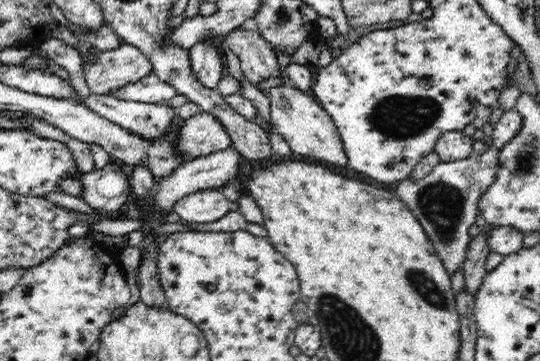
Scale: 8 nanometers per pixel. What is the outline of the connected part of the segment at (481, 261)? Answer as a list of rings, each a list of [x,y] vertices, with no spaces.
[[[481,233],[475,239],[468,242],[467,253],[463,265],[463,277],[465,280],[465,292],[477,295],[482,279],[488,272],[486,270],[486,259],[490,254],[488,233]]]

